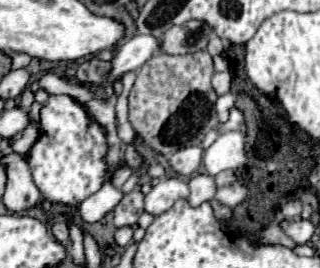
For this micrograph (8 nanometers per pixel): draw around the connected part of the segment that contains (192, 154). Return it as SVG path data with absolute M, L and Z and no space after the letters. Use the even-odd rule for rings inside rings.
M189 146L189 148L183 148L179 152L175 152L171 158L169 158L169 164L171 168L181 174L181 176L191 176L193 172L197 172L199 164L201 164L201 158L203 158L203 152L199 146Z

